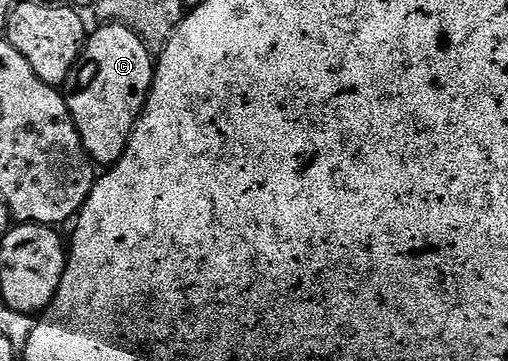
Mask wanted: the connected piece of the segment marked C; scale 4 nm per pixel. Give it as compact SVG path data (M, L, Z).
M103 23L89 33L86 46L82 50L82 58L78 62L69 80L64 85L66 105L76 122L76 130L84 142L84 150L98 166L112 166L124 154L130 141L134 127L146 107L146 97L150 94L150 86L154 83L155 61L152 53L140 42L140 38L123 24Z

